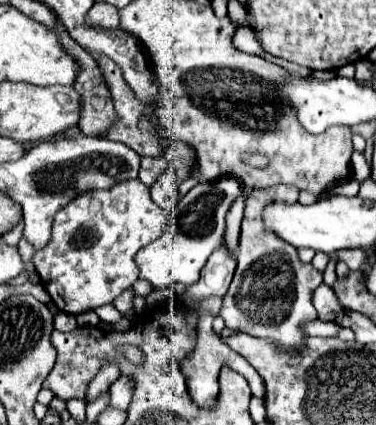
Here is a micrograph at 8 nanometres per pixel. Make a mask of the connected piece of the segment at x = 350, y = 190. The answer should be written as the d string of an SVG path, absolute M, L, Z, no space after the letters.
M346 180L346 182L340 182L336 184L334 188L328 190L328 194L342 194L342 196L356 196L360 190L358 186L358 180Z

